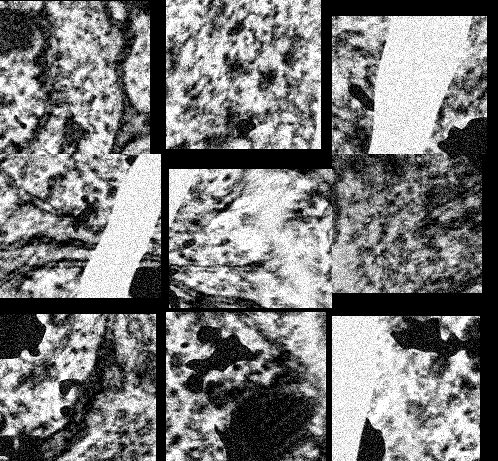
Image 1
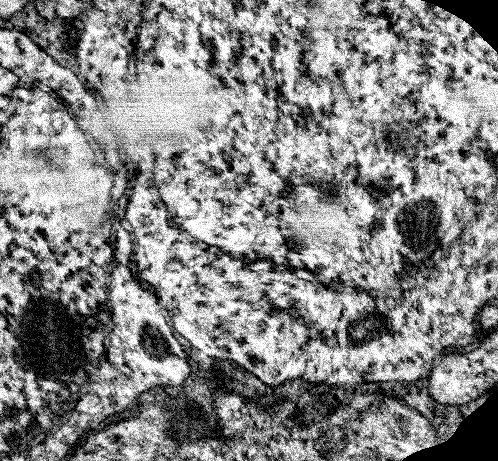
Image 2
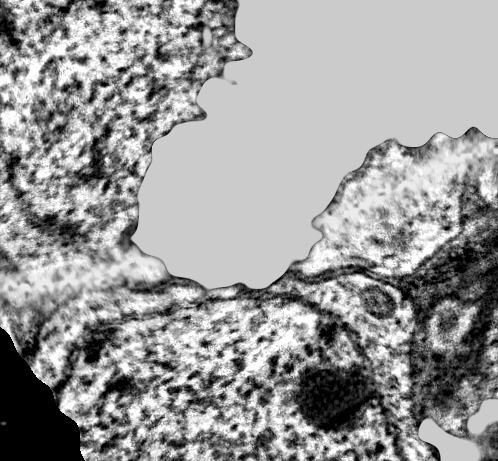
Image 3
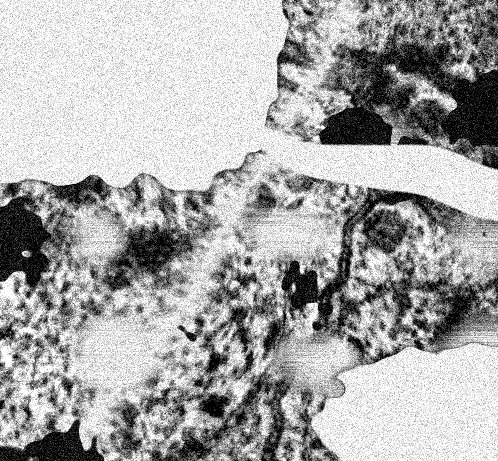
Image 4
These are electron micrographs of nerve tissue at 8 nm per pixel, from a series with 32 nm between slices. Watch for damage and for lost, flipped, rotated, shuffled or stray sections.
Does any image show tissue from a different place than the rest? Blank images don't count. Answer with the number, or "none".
none

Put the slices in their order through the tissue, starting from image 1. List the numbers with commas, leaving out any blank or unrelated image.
1, 2, 3, 4

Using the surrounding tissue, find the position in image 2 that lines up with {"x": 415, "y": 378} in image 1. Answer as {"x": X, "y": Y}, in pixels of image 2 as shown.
{"x": 357, "y": 176}

